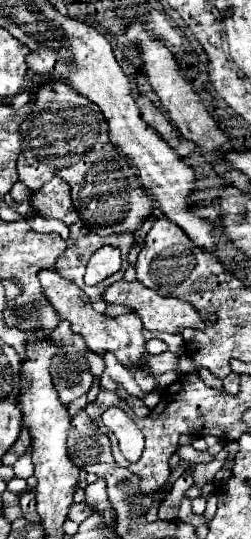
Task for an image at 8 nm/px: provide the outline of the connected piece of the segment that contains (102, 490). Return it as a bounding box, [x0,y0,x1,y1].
[85,479,113,523]

